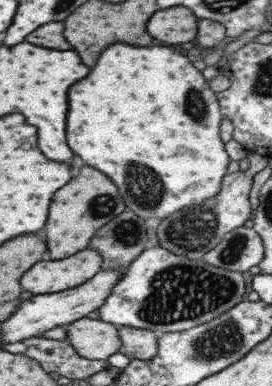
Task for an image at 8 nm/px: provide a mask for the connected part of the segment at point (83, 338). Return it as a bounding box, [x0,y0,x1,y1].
[66,317,121,360]

